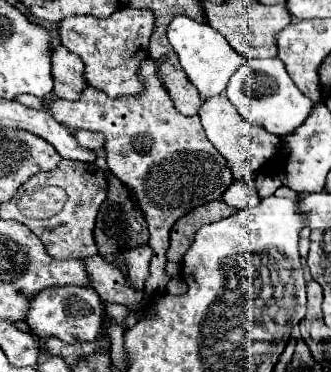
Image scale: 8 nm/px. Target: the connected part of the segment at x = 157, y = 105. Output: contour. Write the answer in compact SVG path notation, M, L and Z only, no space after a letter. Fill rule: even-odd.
M145 59L145 63L141 63L139 75L141 75L143 89L145 89L145 93L139 95L139 97L109 99L103 91L97 91L97 89L89 87L89 91L85 91L79 101L57 99L49 105L49 111L65 127L91 129L91 131L99 131L99 133L105 135L107 165L109 165L111 173L117 179L121 179L121 183L125 183L129 189L135 191L135 195L139 199L139 207L141 207L141 211L147 219L147 225L149 225L149 247L153 249L153 257L151 257L151 263L149 263L149 279L145 281L143 291L153 297L153 295L163 295L165 285L171 279L169 273L165 271L165 263L167 263L165 251L167 251L167 245L169 245L169 231L171 231L173 223L181 215L185 215L189 209L205 205L205 203L215 201L215 199L221 199L225 189L233 183L233 175L229 175L229 167L227 167L225 159L221 159L221 155L217 155L217 149L209 143L209 139L205 139L205 131L201 127L199 115L185 117L173 107L173 101L169 99L169 93L159 83L157 65L155 65L153 59Z

